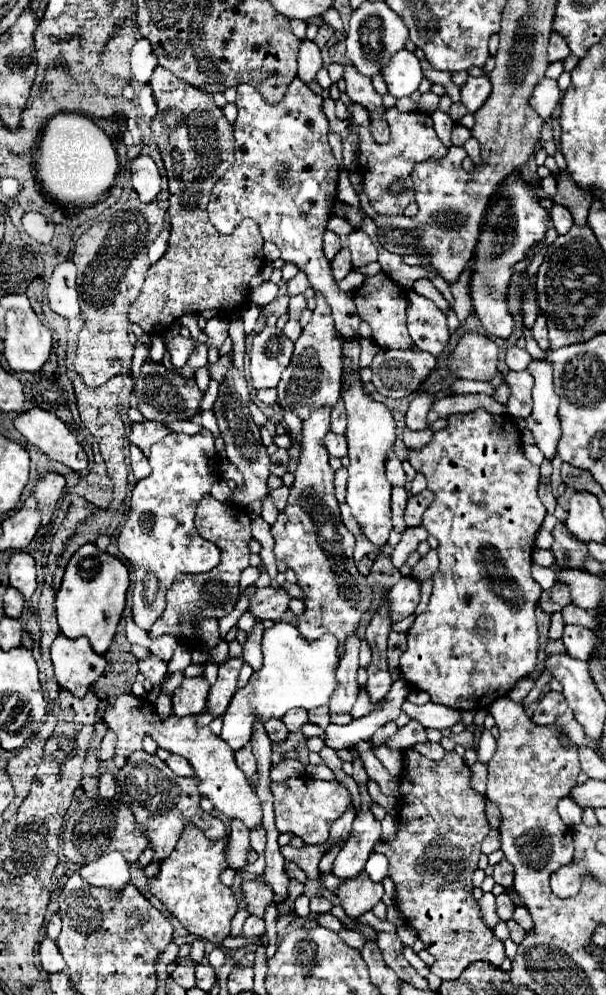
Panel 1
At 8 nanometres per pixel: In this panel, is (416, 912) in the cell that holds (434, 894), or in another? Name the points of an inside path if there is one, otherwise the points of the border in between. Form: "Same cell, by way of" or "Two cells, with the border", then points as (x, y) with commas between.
Same cell, by way of (420, 897)

